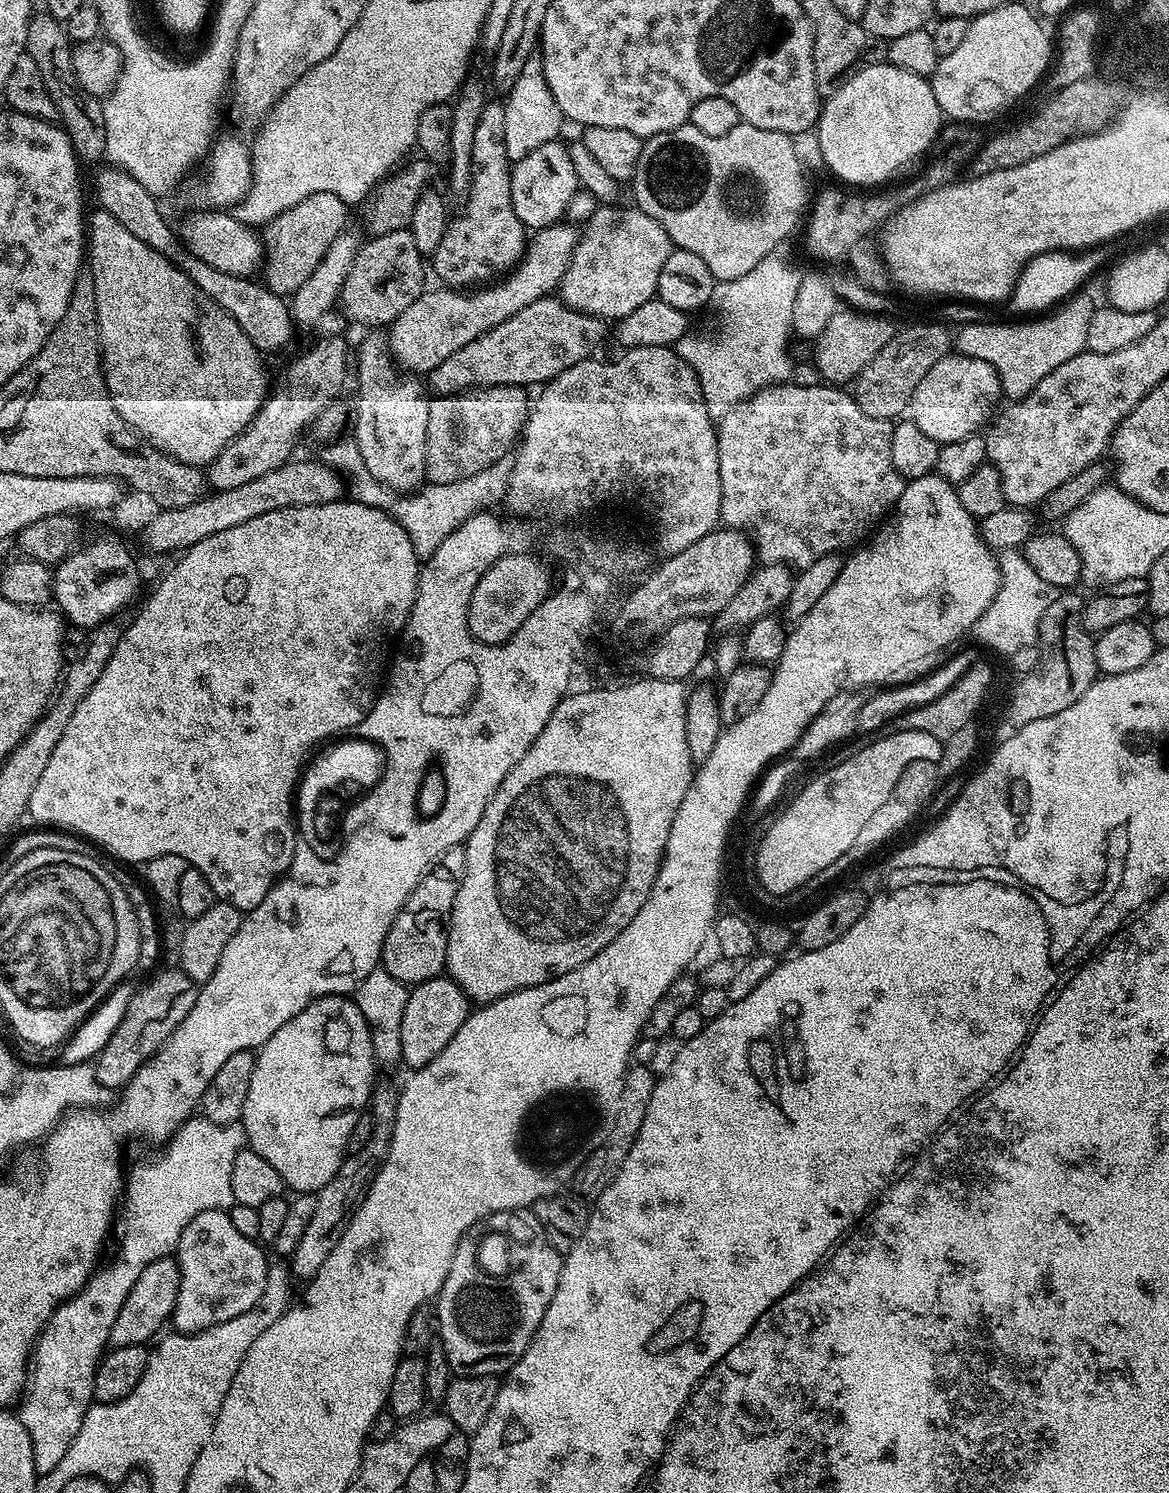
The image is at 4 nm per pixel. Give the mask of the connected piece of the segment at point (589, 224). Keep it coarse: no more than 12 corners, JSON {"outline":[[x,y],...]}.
{"outline":[[600,206],[558,289],[618,322],[656,296],[674,250],[650,214]]}

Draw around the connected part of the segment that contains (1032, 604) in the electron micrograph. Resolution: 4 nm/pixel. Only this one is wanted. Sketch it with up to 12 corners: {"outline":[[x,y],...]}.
{"outline":[[1023,551],[999,553],[1000,589],[974,636],[1031,648],[1054,595]]}

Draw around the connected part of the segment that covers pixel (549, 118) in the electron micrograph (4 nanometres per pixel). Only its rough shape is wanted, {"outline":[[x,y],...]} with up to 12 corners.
{"outline":[[538,58],[506,94],[512,162],[546,146],[566,124]]}

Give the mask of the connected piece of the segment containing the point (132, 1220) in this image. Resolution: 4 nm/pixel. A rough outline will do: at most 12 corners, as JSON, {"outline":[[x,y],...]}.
{"outline":[[196,1114],[130,1168],[116,1253],[57,1308],[19,1401],[40,1476],[94,1402],[150,1262],[236,1203],[243,1123]]}

